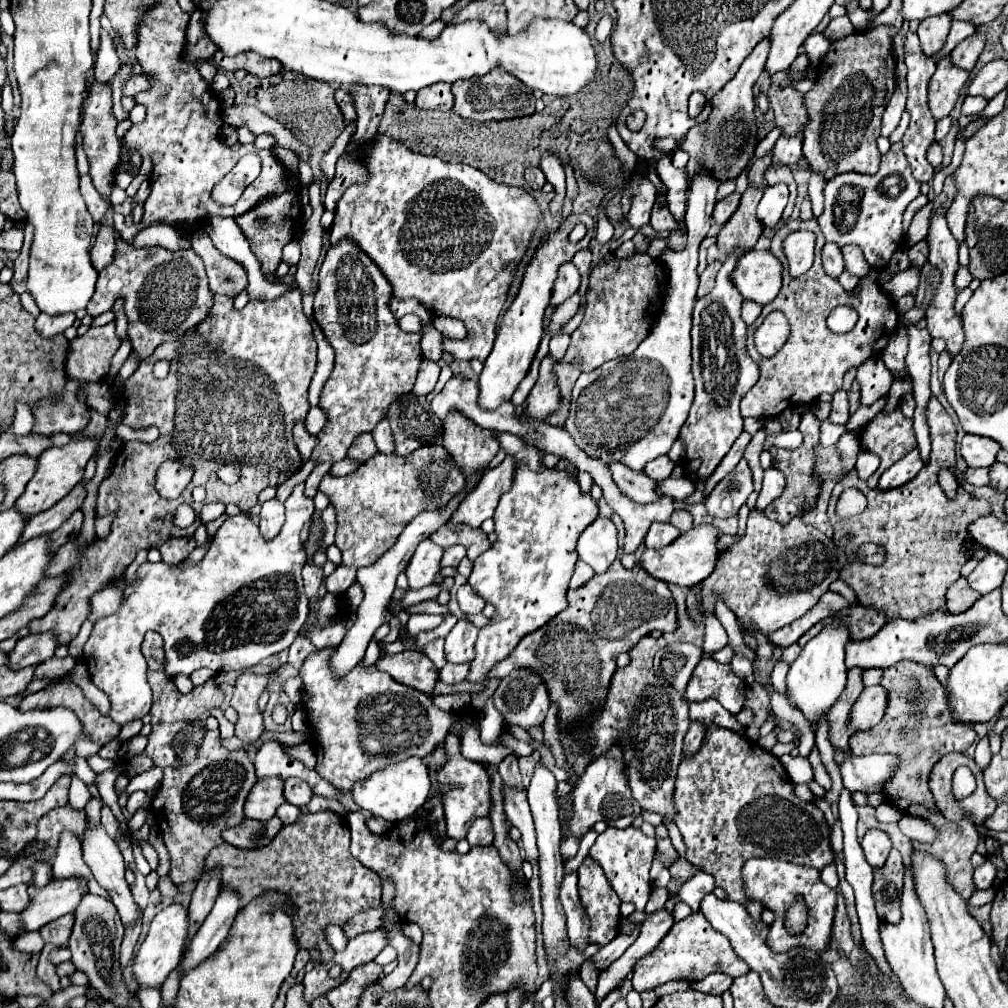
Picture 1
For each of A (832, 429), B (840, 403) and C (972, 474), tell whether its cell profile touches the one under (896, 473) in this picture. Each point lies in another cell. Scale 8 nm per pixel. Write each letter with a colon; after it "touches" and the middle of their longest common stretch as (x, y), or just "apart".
A: apart
B: apart
C: apart

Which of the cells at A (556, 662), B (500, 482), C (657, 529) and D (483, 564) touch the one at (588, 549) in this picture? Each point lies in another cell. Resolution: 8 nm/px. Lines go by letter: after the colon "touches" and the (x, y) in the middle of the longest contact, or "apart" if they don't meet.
A: touches (607, 567)
B: apart
C: apart
D: touches (579, 537)

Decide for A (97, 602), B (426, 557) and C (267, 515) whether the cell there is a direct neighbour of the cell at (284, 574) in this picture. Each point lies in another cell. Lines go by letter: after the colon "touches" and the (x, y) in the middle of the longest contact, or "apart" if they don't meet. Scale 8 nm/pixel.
A: touches (115, 609)
B: apart
C: touches (279, 531)

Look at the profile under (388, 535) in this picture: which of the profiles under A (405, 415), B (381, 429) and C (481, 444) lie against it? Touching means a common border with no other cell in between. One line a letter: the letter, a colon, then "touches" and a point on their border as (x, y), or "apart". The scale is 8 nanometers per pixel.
A: touches (415, 449)
B: touches (385, 453)
C: touches (454, 460)

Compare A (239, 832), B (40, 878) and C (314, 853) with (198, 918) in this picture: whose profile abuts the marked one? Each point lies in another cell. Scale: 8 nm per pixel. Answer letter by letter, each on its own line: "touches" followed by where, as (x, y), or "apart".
A: apart
B: apart
C: touches (219, 876)

